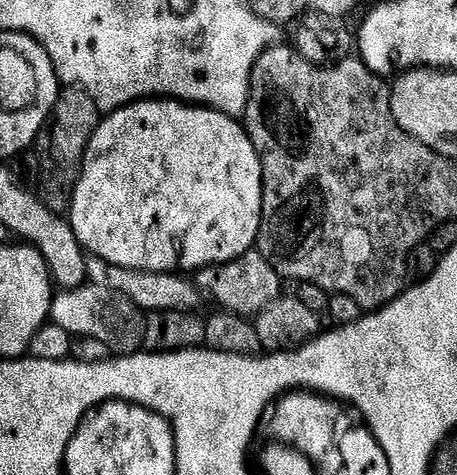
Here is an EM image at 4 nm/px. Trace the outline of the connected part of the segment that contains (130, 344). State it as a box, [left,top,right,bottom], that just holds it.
[51,283,145,356]

